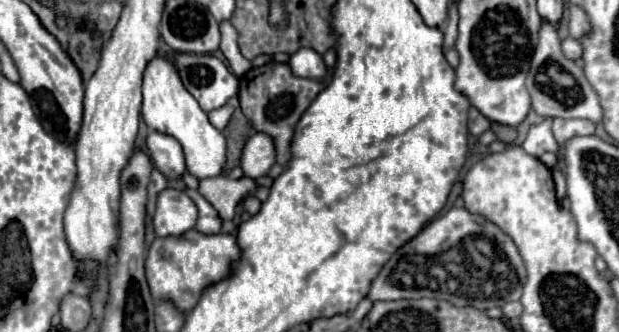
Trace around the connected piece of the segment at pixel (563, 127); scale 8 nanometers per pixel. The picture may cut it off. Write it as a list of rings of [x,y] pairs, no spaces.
[[[555,119],[553,121],[553,135],[563,145],[573,135],[593,135],[595,125],[589,119]]]

